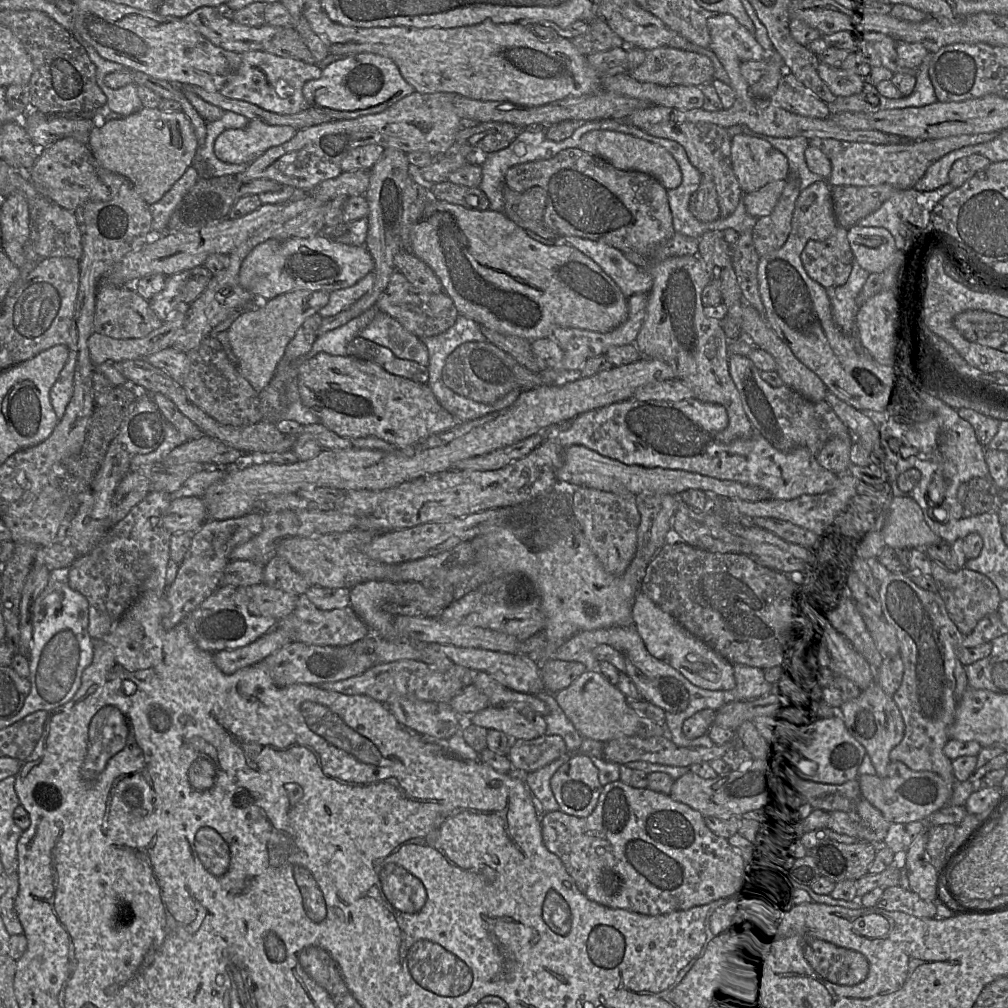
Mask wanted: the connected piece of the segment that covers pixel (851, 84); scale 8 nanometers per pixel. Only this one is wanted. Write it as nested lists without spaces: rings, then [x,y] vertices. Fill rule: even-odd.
[[[818,63],[817,74],[836,97],[858,94],[864,87],[864,79],[857,74],[840,67]]]

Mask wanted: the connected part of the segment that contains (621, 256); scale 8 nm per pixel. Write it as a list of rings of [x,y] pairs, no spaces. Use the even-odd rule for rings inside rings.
[[[576,236],[562,237],[563,243],[591,258],[618,285],[628,299],[637,293],[649,293],[653,278],[649,269],[629,261],[624,252],[605,243]]]

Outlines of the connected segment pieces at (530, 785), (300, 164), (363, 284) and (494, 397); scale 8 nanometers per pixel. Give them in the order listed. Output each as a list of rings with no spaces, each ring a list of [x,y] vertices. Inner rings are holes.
[[[567,752],[552,763],[527,774],[525,785],[539,800],[544,813],[560,811],[560,807],[552,793],[550,780],[556,770],[572,755]]]
[[[413,92],[380,113],[352,120],[330,121],[298,130],[295,136],[279,146],[272,147],[250,163],[248,169],[235,175],[238,180],[267,179],[283,186],[308,193],[321,182],[336,178],[342,173],[342,160],[355,148],[377,144],[401,150],[405,154],[426,151],[433,157],[452,150],[455,136],[466,124],[453,106],[455,94],[420,94]]]
[[[374,269],[354,285],[330,293],[328,303],[319,310],[323,318],[334,316],[345,310],[371,290],[375,281]]]
[[[473,341],[459,345],[446,359],[442,381],[457,395],[486,404],[496,402],[514,389],[525,391],[543,385],[540,373],[527,369],[511,355],[488,341]]]

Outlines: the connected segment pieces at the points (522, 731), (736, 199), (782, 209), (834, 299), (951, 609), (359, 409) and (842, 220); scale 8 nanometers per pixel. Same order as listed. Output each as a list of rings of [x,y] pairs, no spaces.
[[[489,706],[476,712],[470,723],[505,733],[511,740],[531,740],[540,736],[536,728],[514,708]]]
[[[684,122],[677,124],[655,124],[640,128],[648,134],[678,142],[685,149],[691,164],[702,174],[710,175],[714,181],[720,208],[720,217],[730,216],[743,197],[743,191],[734,174],[731,162],[732,138],[727,128],[709,122]]]
[[[789,173],[784,190],[773,211],[759,218],[754,225],[752,237],[759,257],[779,250],[786,243],[791,232],[796,200],[802,191],[800,185],[800,179]]]
[[[855,260],[847,282],[842,286],[826,288],[832,316],[836,325],[847,335],[855,336],[855,317],[859,309],[858,295],[869,273]]]
[[[933,560],[931,565],[931,575],[938,587],[938,593],[946,605],[950,618],[962,634],[972,633],[982,618],[998,611],[1001,602],[1000,593],[987,576],[967,568],[952,572]]]
[[[320,352],[298,366],[298,390],[303,404],[336,434],[350,439],[376,436],[396,449],[408,449],[460,422],[437,400],[427,383],[387,372],[354,356]]]
[[[882,184],[871,187],[831,187],[832,207],[837,224],[845,229],[877,211],[898,189]]]

